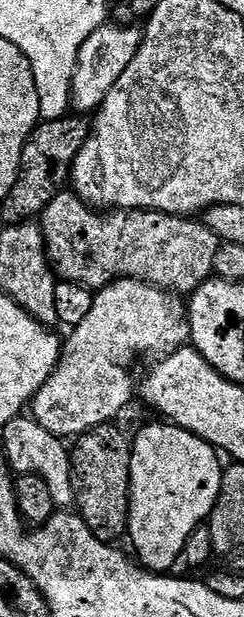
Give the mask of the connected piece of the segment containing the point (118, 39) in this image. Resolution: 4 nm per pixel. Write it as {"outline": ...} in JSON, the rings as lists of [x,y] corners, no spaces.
{"outline":[[[105,24],[88,37],[86,44],[82,44],[72,81],[72,106],[80,109],[77,111],[81,115],[99,111],[108,93],[118,84],[122,72],[130,68],[130,60],[134,60],[142,37],[141,31],[136,29],[132,24]]]}

